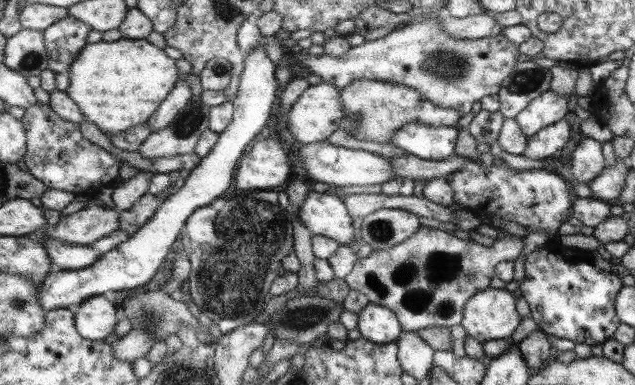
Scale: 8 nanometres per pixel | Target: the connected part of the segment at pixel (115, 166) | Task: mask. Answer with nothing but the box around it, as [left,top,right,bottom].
[22,103,123,196]

